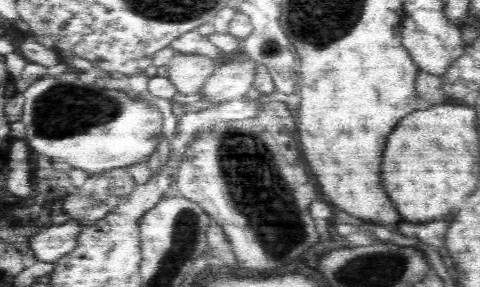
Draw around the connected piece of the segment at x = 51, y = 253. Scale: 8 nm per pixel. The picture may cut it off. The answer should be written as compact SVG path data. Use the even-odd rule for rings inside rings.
M69 220L60 225L48 226L32 236L29 247L41 263L55 262L56 259L71 253L77 247L77 237L83 229L78 221Z

